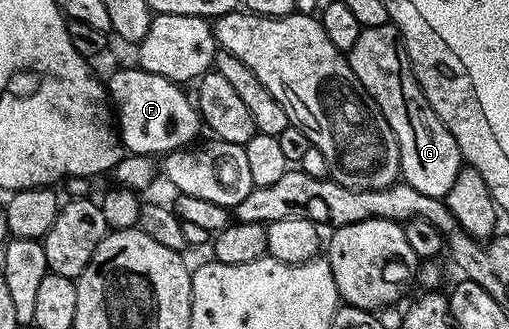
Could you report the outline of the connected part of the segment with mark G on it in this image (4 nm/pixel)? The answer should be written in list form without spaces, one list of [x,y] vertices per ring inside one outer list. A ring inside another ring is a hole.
[[[393,23],[363,28],[360,39],[356,39],[354,46],[348,50],[348,60],[356,79],[360,79],[360,83],[366,88],[370,98],[380,107],[384,119],[388,119],[388,127],[392,127],[396,135],[402,168],[401,180],[405,184],[416,187],[420,195],[445,199],[448,191],[452,191],[452,183],[456,183],[456,175],[464,167],[464,158],[456,139],[436,115],[436,111],[432,111],[424,91],[418,86],[406,54],[406,45],[402,42],[402,33]]]

